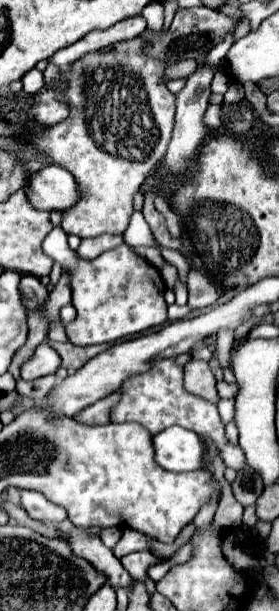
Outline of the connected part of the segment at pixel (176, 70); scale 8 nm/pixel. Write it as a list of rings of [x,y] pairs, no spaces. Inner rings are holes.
[[[180,60],[176,66],[170,66],[166,70],[166,76],[168,76],[168,80],[172,80],[172,78],[188,78],[196,70],[196,66],[198,66],[198,62],[194,62],[194,60]]]

